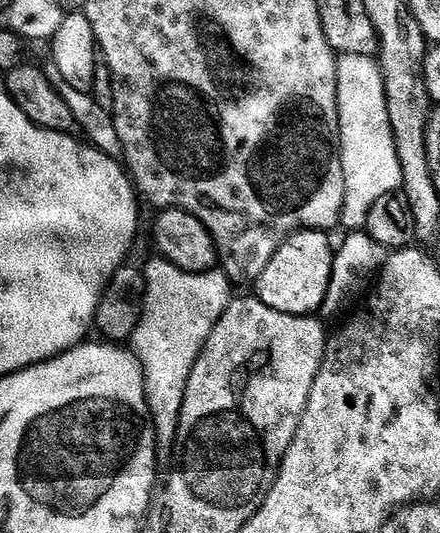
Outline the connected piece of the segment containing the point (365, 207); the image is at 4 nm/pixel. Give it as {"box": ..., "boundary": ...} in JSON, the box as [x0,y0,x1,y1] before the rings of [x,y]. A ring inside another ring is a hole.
{"box":[338,54,402,232],"boundary":[[[344,54],[338,57],[338,110],[339,110],[339,155],[343,164],[343,177],[346,180],[346,200],[340,214],[340,223],[346,231],[357,232],[366,225],[370,208],[381,198],[402,185],[402,168],[392,126],[383,73],[380,63],[372,56]]]}

